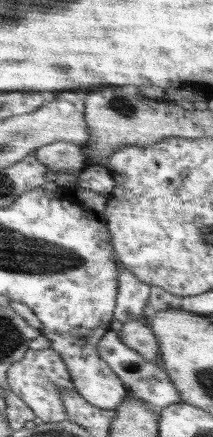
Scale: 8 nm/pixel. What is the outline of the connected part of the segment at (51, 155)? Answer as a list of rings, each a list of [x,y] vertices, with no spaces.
[[[54,141],[36,149],[35,155],[53,172],[65,172],[78,176],[83,166],[88,164],[82,148],[68,141]]]

